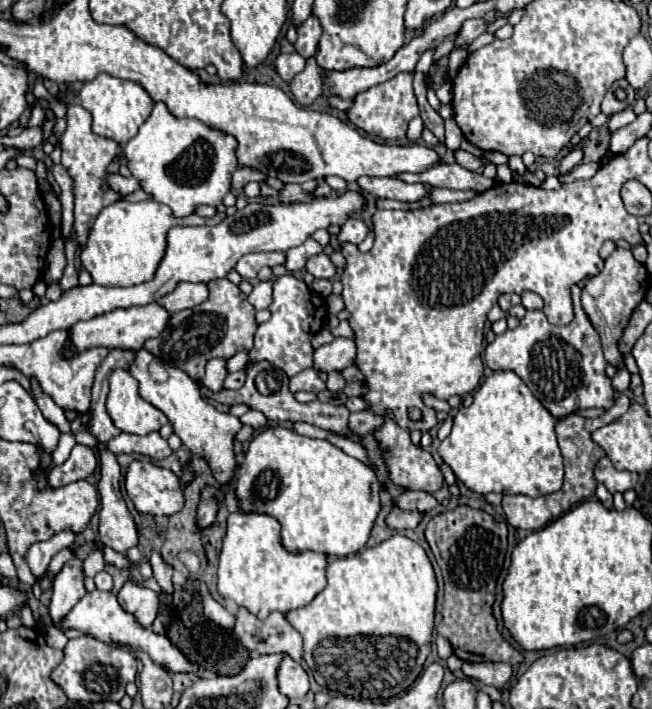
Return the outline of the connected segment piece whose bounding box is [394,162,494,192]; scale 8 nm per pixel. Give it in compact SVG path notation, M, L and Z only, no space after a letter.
M436 164L432 168L428 168L426 172L421 174L400 173L394 177L406 183L430 184L434 188L452 188L452 190L476 190L476 192L484 192L490 186L494 186L494 180L470 172L466 168L462 168L460 164Z

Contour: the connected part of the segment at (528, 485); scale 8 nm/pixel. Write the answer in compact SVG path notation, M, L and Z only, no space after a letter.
M512 370L492 372L474 392L474 402L454 416L452 432L438 452L456 478L478 494L526 494L532 498L562 488L564 464L556 442L556 418Z

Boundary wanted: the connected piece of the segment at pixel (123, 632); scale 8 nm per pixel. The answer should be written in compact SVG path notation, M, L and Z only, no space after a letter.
M94 590L94 592L86 592L84 598L60 620L60 628L76 628L92 638L98 638L106 644L122 644L122 646L132 646L132 648L138 648L142 652L146 652L152 662L156 666L162 666L164 670L172 672L172 674L196 674L198 672L198 666L192 664L180 650L178 646L174 646L166 634L156 634L152 628L144 628L134 614L126 612L116 596L112 592L100 592L100 590Z

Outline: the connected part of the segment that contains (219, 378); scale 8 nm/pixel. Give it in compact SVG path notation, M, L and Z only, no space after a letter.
M214 360L214 362L208 362L206 364L206 374L202 378L202 384L206 388L210 388L212 392L220 392L222 390L222 382L226 378L226 360Z

